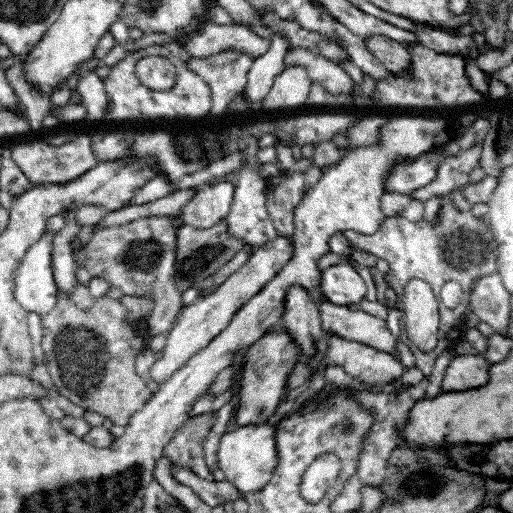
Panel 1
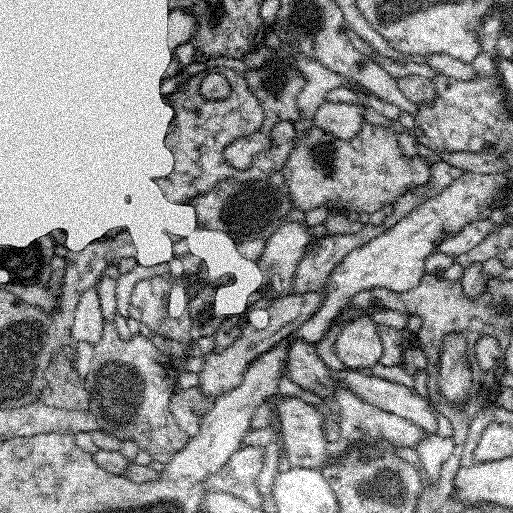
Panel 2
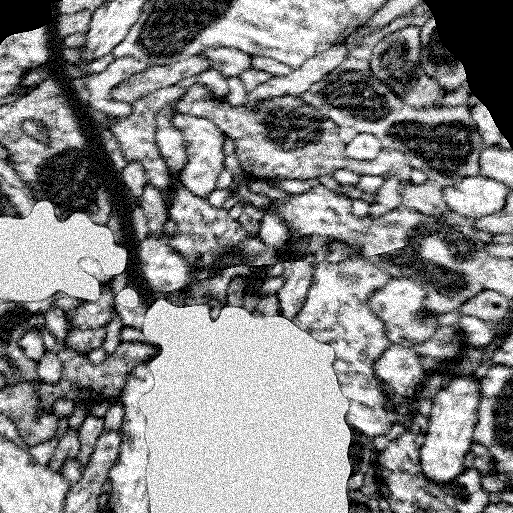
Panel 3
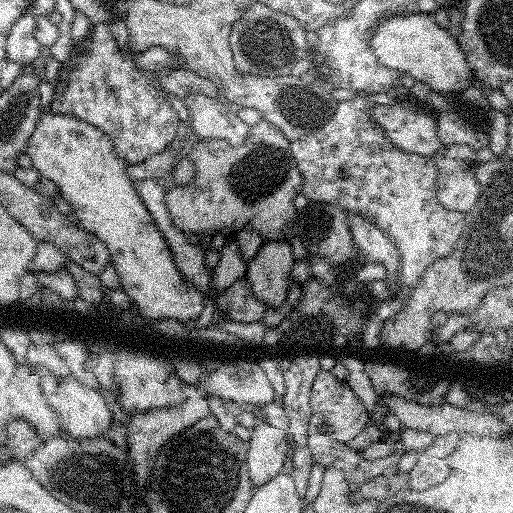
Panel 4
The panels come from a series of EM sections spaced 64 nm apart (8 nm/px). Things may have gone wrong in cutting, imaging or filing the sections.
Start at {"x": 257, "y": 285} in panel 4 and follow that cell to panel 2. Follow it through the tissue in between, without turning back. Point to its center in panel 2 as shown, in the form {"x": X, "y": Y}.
{"x": 285, "y": 246}

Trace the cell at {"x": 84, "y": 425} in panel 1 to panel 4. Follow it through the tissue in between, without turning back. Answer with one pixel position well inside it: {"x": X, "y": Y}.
{"x": 431, "y": 468}

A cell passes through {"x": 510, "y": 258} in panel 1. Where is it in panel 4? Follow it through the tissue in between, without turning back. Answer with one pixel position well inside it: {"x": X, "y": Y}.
{"x": 0, "y": 251}

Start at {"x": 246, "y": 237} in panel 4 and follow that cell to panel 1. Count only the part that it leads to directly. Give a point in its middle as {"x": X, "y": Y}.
{"x": 266, "y": 155}

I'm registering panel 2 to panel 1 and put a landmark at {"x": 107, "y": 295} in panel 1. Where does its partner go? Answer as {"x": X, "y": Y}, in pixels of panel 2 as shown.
{"x": 141, "y": 337}

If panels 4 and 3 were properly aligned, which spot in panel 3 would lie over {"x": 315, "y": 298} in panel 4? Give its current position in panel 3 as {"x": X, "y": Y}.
{"x": 230, "y": 299}

